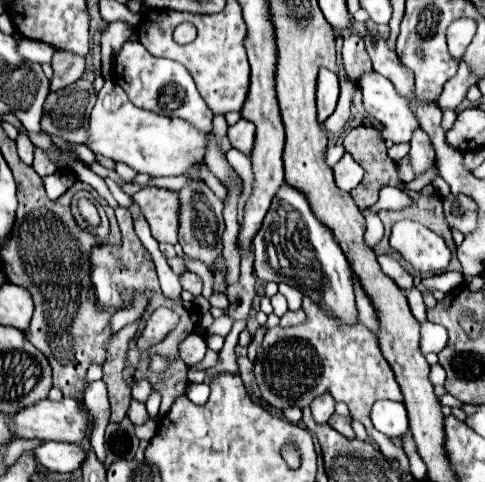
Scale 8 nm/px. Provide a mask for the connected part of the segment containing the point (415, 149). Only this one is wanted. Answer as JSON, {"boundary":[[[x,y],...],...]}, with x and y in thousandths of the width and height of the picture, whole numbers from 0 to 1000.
{"boundary":[[[872,270],[856,274],[856,282],[847,286],[843,332],[860,369],[885,349],[893,349],[893,328],[897,328],[897,311],[889,307],[889,290],[880,290],[880,278]]]}

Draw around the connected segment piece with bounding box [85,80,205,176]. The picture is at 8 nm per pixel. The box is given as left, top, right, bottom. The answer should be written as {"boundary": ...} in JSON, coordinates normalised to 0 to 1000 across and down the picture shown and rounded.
{"boundary":[[[221,166],[184,245],[175,303],[233,336],[258,336],[278,357],[299,357],[307,365],[369,365],[423,324],[423,278],[394,266],[381,249],[344,245],[274,220],[258,187]]]}

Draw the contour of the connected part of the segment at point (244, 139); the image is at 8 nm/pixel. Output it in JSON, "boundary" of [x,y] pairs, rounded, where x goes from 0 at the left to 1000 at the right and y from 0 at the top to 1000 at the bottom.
{"boundary":[[[497,245],[489,257],[472,261],[468,282],[472,282],[472,295],[476,295],[480,307],[489,307],[489,311],[497,311],[501,320],[513,324],[518,299],[522,299],[522,286],[526,286],[526,261],[513,249]]]}

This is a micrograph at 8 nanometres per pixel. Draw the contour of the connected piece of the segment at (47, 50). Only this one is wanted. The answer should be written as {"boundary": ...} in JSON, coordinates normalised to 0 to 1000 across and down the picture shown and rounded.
{"boundary":[[[56,79],[39,83],[39,116],[47,116],[60,129],[97,133],[105,124],[109,108],[113,108],[113,100],[101,91],[89,91],[76,83],[56,83]]]}

